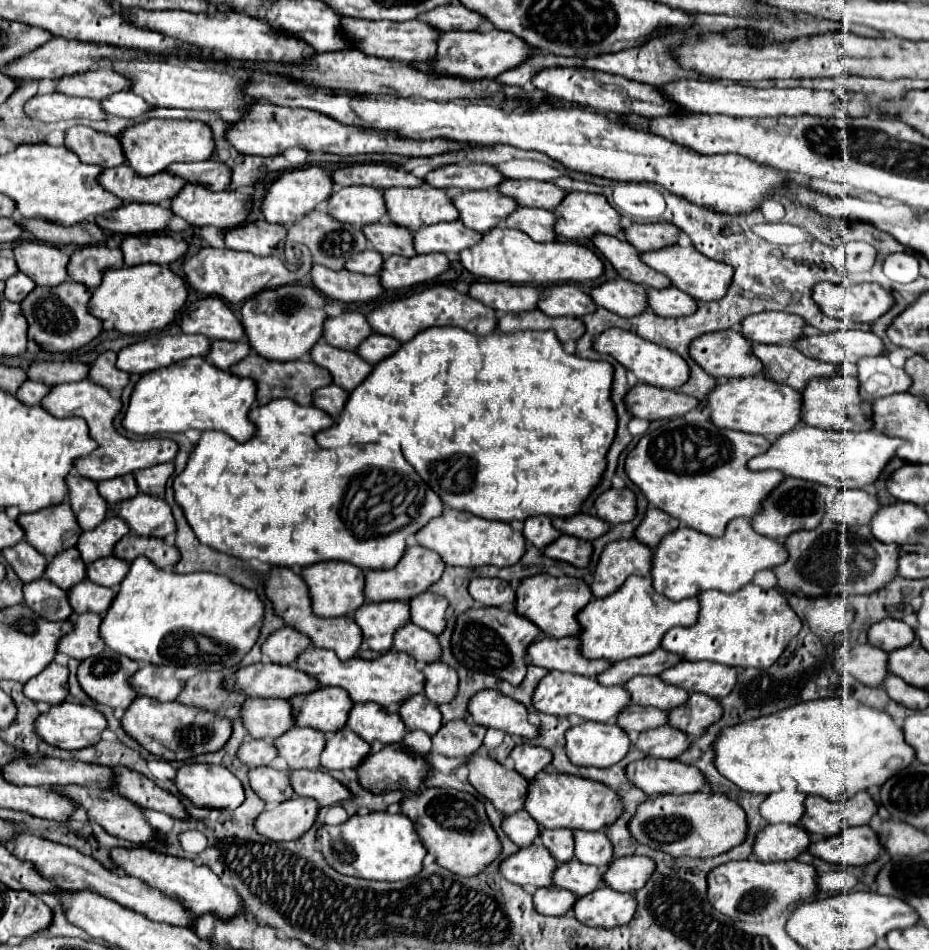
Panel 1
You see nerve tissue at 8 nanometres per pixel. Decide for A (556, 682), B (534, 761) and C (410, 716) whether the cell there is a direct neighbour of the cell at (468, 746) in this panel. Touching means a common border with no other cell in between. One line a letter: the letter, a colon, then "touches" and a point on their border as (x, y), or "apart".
A: apart
B: apart
C: touches (437, 730)

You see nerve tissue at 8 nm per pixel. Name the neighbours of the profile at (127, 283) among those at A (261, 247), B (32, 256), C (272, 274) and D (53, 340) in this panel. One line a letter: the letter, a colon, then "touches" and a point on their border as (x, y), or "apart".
A: apart
B: apart
C: touches (185, 282)
D: touches (87, 310)

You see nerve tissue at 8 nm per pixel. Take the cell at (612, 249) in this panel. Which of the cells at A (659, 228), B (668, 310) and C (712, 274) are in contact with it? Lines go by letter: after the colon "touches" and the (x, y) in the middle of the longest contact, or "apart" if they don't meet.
A: touches (630, 244)
B: touches (657, 287)
C: touches (654, 269)

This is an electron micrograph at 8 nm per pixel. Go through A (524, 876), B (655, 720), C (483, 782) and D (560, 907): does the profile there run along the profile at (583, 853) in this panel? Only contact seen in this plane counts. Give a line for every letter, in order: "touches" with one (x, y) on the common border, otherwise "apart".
A: apart
B: apart
C: apart
D: apart

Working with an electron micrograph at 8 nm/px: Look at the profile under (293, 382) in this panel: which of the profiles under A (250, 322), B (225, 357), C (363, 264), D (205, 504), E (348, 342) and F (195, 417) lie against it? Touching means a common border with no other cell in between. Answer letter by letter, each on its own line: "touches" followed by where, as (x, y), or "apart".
A: touches (276, 360)
B: touches (241, 360)
C: apart
D: touches (286, 398)
E: apart
F: touches (248, 378)

